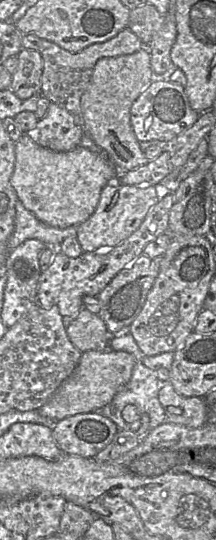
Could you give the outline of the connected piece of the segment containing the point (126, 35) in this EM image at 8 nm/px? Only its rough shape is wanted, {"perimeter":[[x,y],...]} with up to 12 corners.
{"perimeter":[[126,27],[76,53],[33,34],[41,94],[84,127],[80,101],[97,61],[132,54],[142,42]]}

